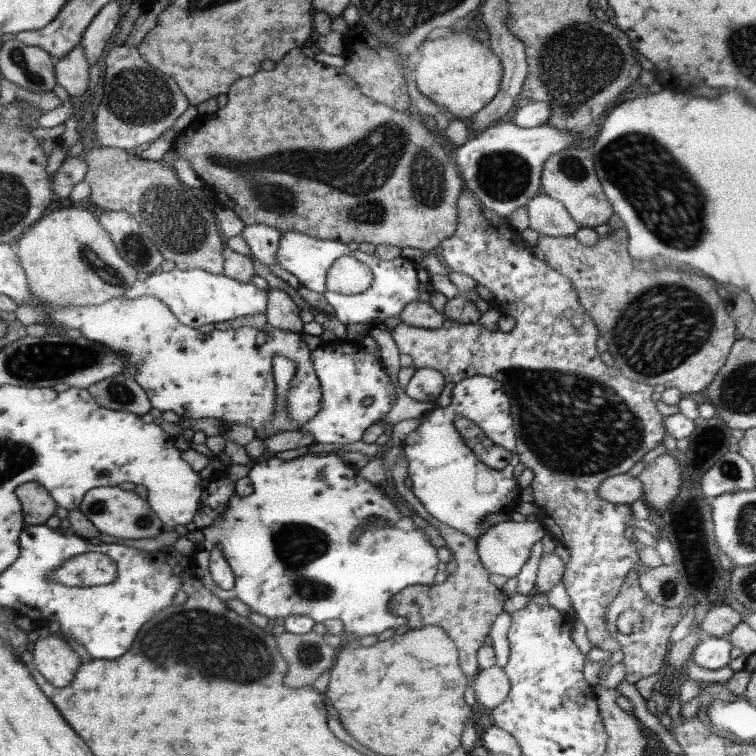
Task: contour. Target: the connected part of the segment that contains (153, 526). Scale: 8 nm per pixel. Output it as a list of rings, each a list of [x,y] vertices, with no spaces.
[[[119,487],[93,488],[86,491],[78,508],[82,514],[104,534],[118,538],[156,538],[166,530],[158,515],[150,508],[148,500]]]

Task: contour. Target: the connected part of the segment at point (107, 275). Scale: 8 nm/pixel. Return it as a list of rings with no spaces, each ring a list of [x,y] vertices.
[[[66,205],[50,212],[48,216],[41,217],[15,242],[14,250],[26,274],[28,288],[40,304],[54,304],[62,308],[98,306],[110,299],[124,297],[126,288],[132,288],[136,280],[142,276],[134,266],[130,266],[130,263],[120,256],[112,238],[100,226],[94,214],[71,205]]]

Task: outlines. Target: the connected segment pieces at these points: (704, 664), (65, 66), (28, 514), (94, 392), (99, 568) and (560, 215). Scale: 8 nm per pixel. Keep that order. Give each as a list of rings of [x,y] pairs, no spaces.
[[[708,637],[691,651],[690,660],[700,668],[719,669],[729,664],[733,647],[726,638]]]
[[[79,44],[70,50],[66,56],[54,61],[54,76],[56,85],[70,97],[79,97],[87,89],[90,64],[86,58],[84,48]]]
[[[38,482],[22,484],[14,492],[16,492],[22,512],[24,512],[22,524],[25,526],[45,524],[50,516],[54,516],[54,512],[59,507],[50,493],[46,492],[46,488],[42,488]]]
[[[127,374],[92,383],[87,390],[100,406],[110,410],[124,410],[142,416],[153,408],[146,391]]]
[[[86,552],[70,558],[53,574],[56,582],[63,586],[94,587],[116,583],[118,568],[112,557],[100,552]]]
[[[536,194],[526,204],[529,228],[546,236],[577,236],[581,227],[570,217],[562,202]]]

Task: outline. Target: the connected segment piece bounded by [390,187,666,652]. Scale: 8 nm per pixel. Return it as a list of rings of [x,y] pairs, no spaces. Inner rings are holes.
[[[464,187],[462,194],[460,194],[458,198],[457,228],[453,236],[442,240],[439,244],[442,246],[440,259],[445,265],[450,266],[454,272],[464,274],[464,276],[470,276],[474,282],[482,284],[482,286],[488,288],[490,292],[493,292],[493,308],[496,308],[502,314],[505,313],[506,316],[513,316],[516,320],[516,325],[512,331],[503,332],[500,329],[488,330],[480,323],[464,324],[454,319],[445,319],[440,328],[416,328],[414,326],[408,326],[408,324],[400,323],[390,330],[391,335],[399,348],[399,352],[408,354],[408,356],[412,358],[415,369],[432,368],[443,374],[445,380],[444,390],[438,395],[438,398],[435,399],[438,407],[444,408],[450,405],[452,389],[454,385],[462,379],[480,375],[489,376],[494,380],[498,380],[499,383],[502,383],[511,404],[511,413],[514,419],[513,423],[516,433],[516,452],[519,456],[519,462],[522,462],[522,464],[525,464],[526,468],[530,468],[530,470],[534,472],[534,480],[532,481],[531,487],[534,496],[532,503],[536,506],[537,512],[539,512],[537,520],[542,524],[542,527],[546,529],[546,534],[550,534],[556,542],[570,550],[570,561],[567,565],[567,570],[564,570],[562,580],[567,597],[578,614],[577,620],[586,628],[589,642],[600,650],[618,652],[618,650],[621,649],[621,645],[609,634],[606,614],[610,604],[612,604],[616,596],[620,593],[622,584],[624,584],[627,575],[635,568],[638,561],[640,561],[640,555],[638,555],[639,543],[626,538],[624,535],[628,522],[634,518],[634,512],[630,510],[630,506],[606,502],[598,495],[598,486],[602,484],[603,480],[606,480],[606,477],[627,473],[636,462],[644,458],[644,455],[648,451],[658,446],[660,443],[664,444],[666,430],[663,426],[663,417],[658,409],[656,409],[656,400],[652,397],[652,394],[654,394],[654,387],[652,385],[632,380],[624,376],[624,374],[615,367],[606,366],[606,364],[602,362],[601,355],[598,354],[598,350],[596,349],[596,340],[599,336],[599,330],[592,320],[592,317],[588,314],[588,311],[580,304],[576,287],[574,287],[574,283],[570,278],[560,274],[551,266],[548,266],[545,261],[538,259],[529,243],[521,237],[521,233],[512,228],[509,219],[500,217],[495,213],[496,212],[492,212],[492,210],[486,208],[486,206],[480,202],[480,199],[476,198],[476,194],[474,194],[473,191]]]

